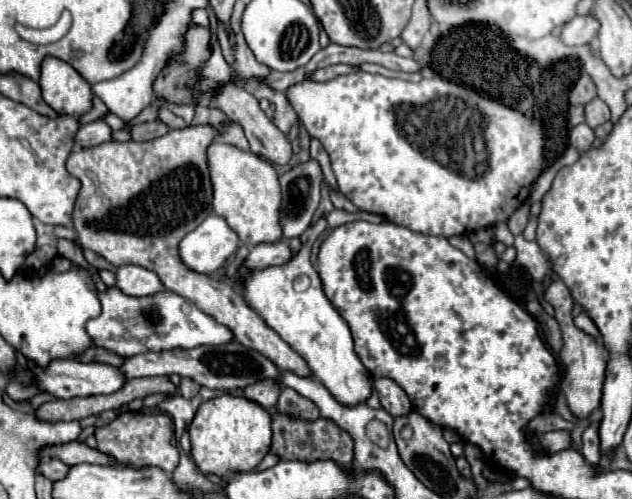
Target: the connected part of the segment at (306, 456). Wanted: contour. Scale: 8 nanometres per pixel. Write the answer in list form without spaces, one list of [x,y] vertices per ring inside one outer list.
[[[282,412],[272,414],[272,444],[270,454],[280,456],[280,460],[300,460],[300,462],[316,462],[316,460],[332,460],[344,470],[354,468],[354,440],[346,430],[342,430],[334,420],[318,418],[304,420],[296,416],[288,416]]]

